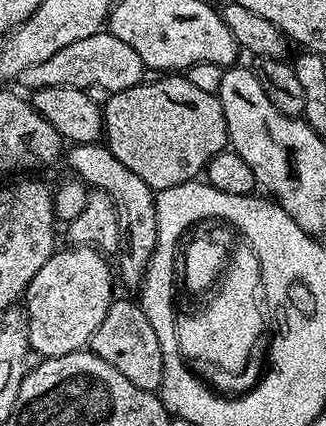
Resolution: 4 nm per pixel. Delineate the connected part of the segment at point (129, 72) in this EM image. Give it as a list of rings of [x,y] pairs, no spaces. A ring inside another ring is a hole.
[[[99,33],[92,37],[84,37],[84,41],[75,41],[73,45],[68,45],[60,49],[48,61],[40,61],[38,65],[28,65],[20,76],[20,83],[29,89],[39,89],[52,86],[78,87],[83,89],[93,89],[99,87],[105,93],[123,91],[129,87],[134,87],[137,83],[143,82],[144,64],[140,53],[132,49],[120,37],[109,33]]]

